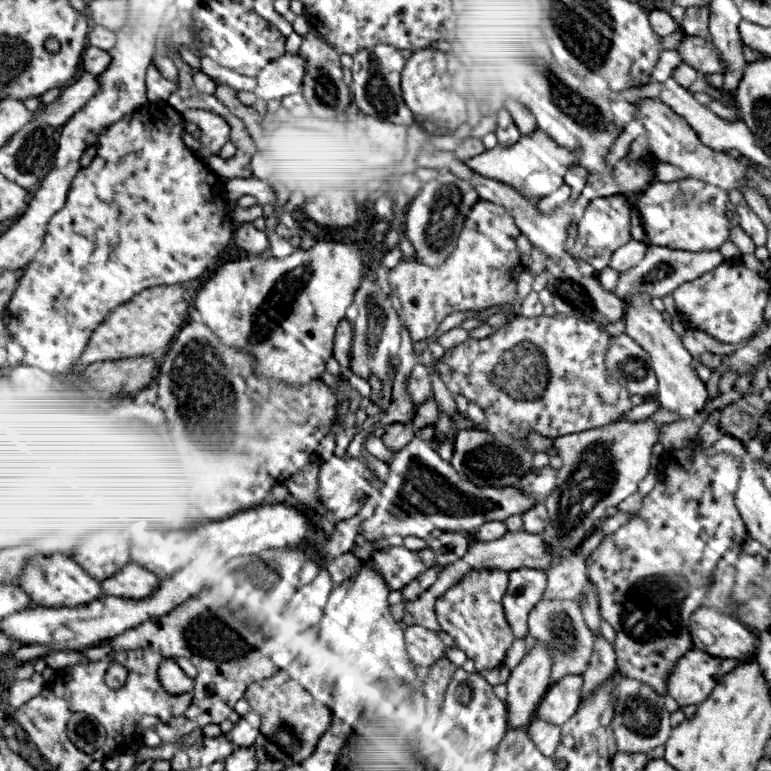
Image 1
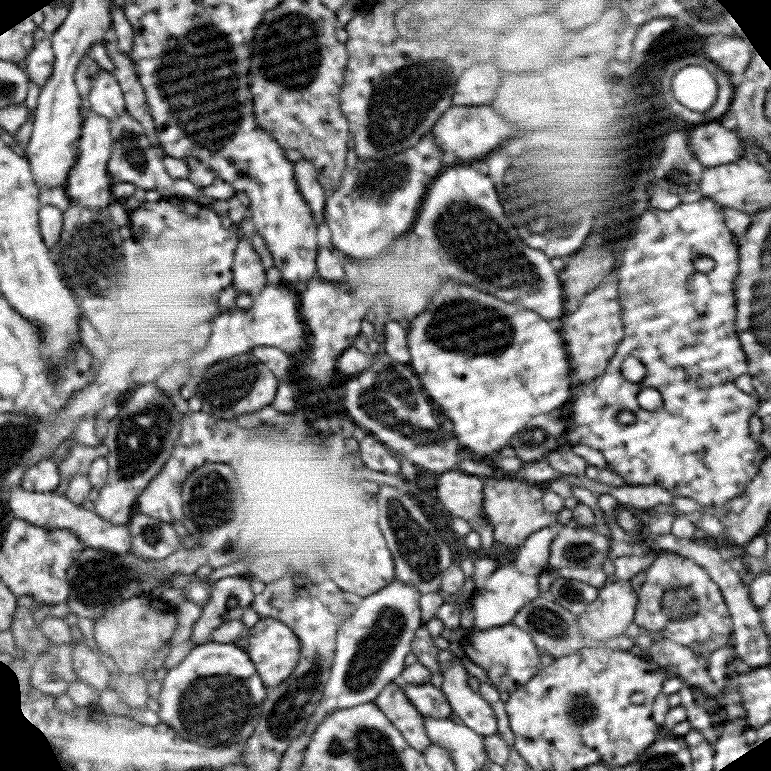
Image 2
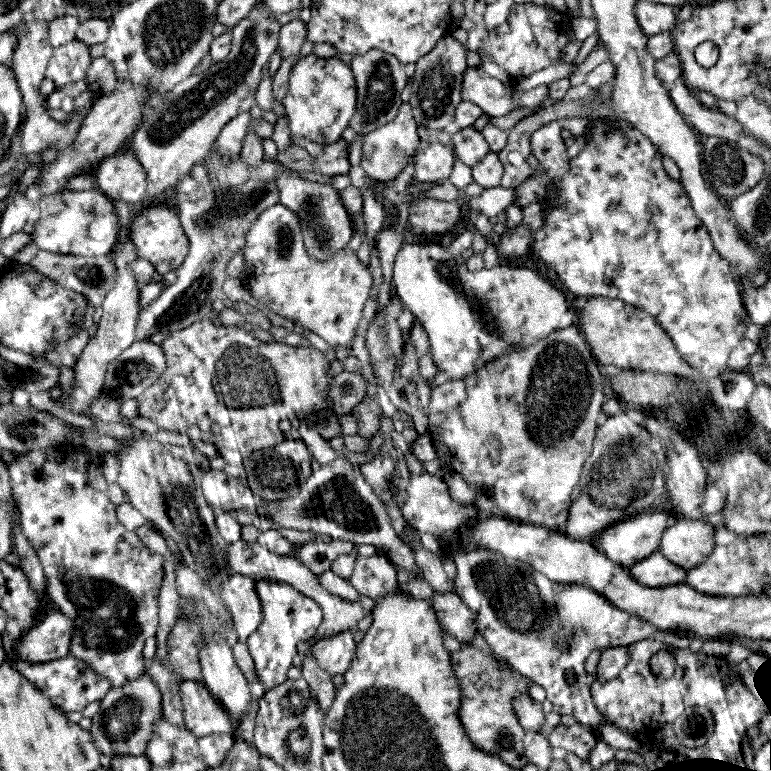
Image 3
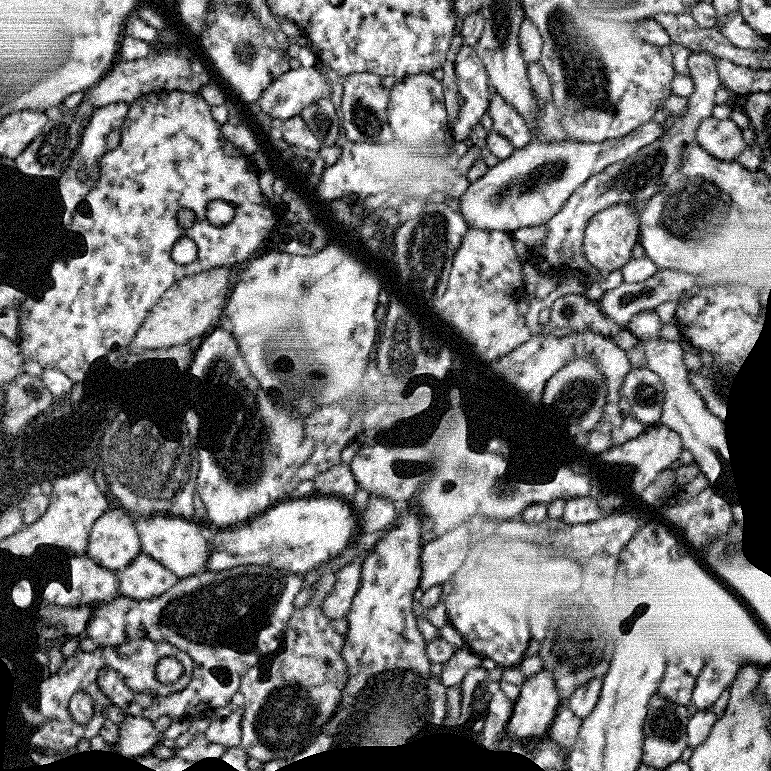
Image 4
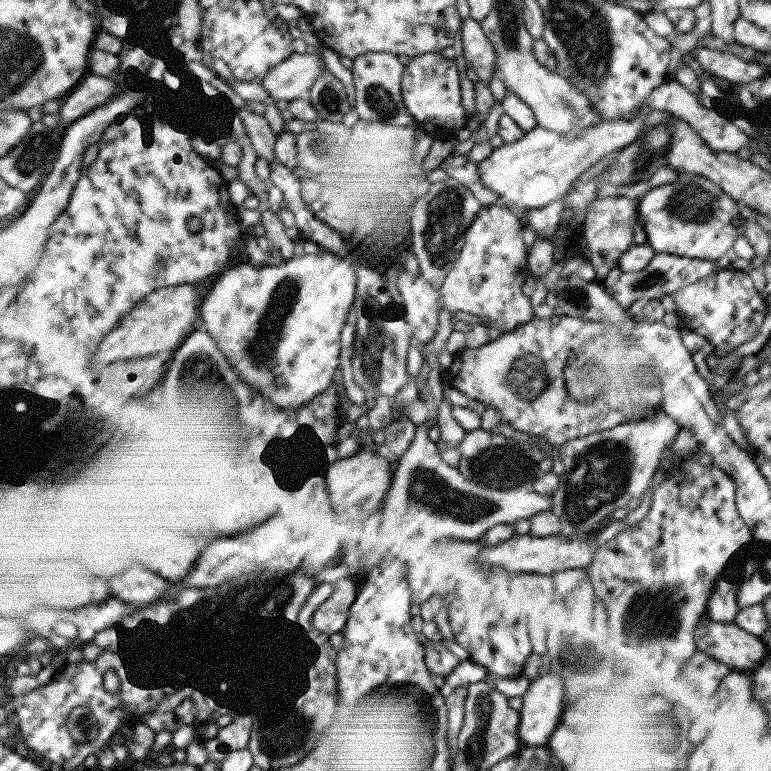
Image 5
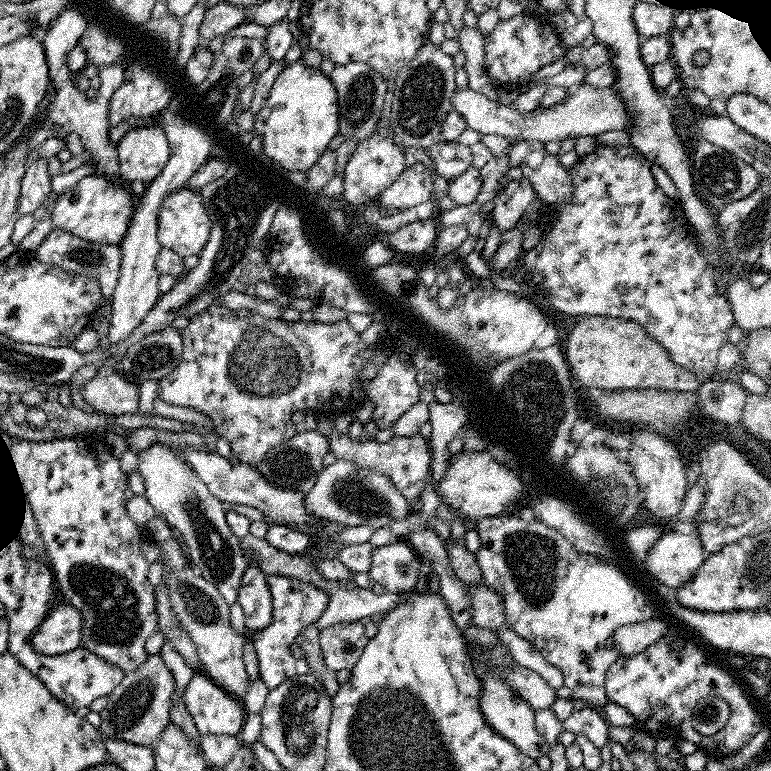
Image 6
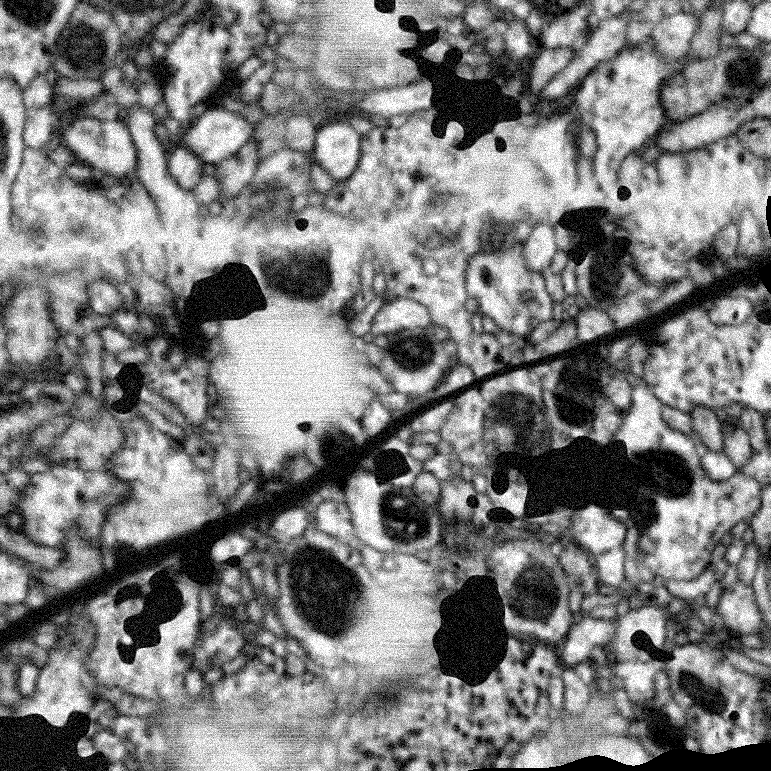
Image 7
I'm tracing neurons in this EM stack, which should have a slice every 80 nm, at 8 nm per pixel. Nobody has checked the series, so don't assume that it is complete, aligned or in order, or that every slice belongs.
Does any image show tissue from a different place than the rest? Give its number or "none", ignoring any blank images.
7

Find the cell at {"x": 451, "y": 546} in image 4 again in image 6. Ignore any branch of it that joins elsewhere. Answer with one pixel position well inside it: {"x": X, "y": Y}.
{"x": 396, "y": 568}

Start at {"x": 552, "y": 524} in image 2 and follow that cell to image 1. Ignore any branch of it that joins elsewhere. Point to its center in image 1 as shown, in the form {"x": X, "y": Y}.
{"x": 332, "y": 207}

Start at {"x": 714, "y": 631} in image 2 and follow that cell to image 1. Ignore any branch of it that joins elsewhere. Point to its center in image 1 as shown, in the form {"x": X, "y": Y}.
{"x": 226, "y": 29}

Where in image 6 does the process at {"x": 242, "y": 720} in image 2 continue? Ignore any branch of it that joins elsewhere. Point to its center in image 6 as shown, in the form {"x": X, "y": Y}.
{"x": 95, "y": 207}

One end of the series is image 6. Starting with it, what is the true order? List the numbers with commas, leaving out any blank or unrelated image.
6, 3, 1, 5, 4, 2

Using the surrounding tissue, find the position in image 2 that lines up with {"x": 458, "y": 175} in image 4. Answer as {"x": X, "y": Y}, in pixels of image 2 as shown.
{"x": 432, "y": 626}

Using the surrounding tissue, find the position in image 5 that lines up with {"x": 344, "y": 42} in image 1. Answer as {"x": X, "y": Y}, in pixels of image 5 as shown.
{"x": 347, "y": 46}

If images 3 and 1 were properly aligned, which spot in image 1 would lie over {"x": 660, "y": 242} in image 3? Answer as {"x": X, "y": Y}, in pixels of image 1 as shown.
{"x": 99, "y": 234}

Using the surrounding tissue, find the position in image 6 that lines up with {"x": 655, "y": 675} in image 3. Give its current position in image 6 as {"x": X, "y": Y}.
{"x": 672, "y": 659}

